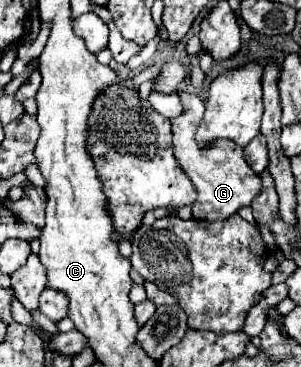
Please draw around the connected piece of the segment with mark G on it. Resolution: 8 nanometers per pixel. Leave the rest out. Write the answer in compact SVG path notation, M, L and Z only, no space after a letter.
M181 93L181 103L185 107L185 111L179 117L171 119L171 125L173 125L173 141L175 141L177 159L181 161L181 167L191 177L191 181L195 183L195 189L199 193L195 203L191 205L193 219L199 219L199 221L229 219L241 207L249 207L251 201L255 199L255 195L259 195L261 177L247 165L247 161L243 157L243 149L237 147L233 141L227 141L227 139L215 141L213 147L201 149L195 141L195 131L203 117L203 111L205 111L203 101L197 95Z

